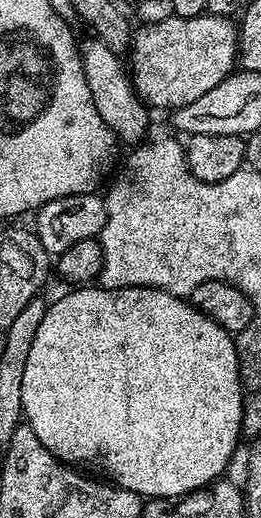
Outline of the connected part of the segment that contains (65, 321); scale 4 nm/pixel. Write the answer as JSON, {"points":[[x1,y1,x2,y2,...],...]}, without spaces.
{"points":[[78,286,67,296,51,303,44,314,44,322,36,329,36,339,32,341,32,351,24,365,22,379,22,415,25,423,40,438,53,456,71,465,78,466,81,460,90,464,102,464,111,472,113,483,119,488,127,488,143,498,177,498,195,492,214,483,223,475,230,464,234,451,238,448,238,436,242,431,242,405,244,389,234,336,212,318,196,310,189,299,173,296,159,288,103,288,101,286]]}

